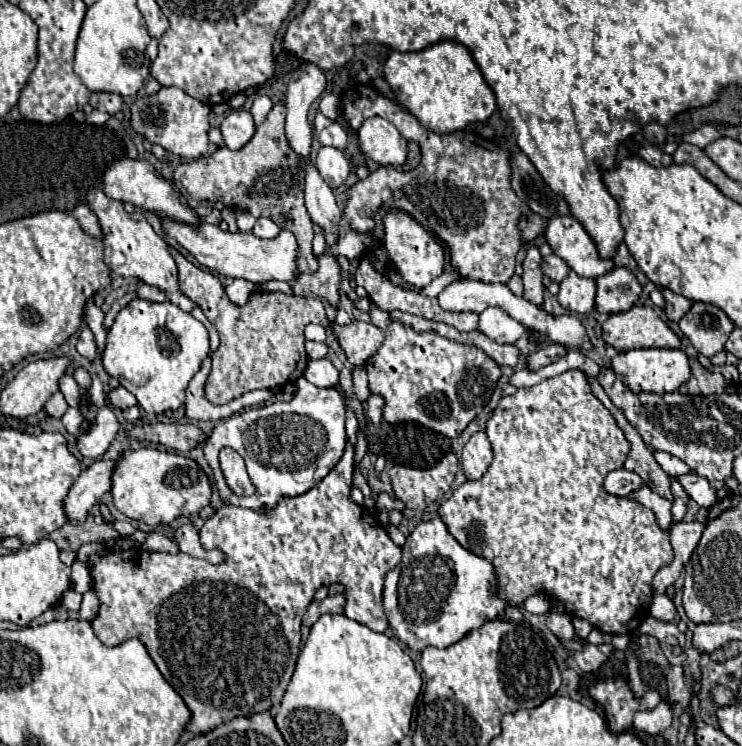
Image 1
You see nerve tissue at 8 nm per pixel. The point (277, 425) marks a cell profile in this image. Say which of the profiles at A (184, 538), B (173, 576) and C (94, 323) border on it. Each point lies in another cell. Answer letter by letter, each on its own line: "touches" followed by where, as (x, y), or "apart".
A: apart
B: touches (295, 495)
C: apart

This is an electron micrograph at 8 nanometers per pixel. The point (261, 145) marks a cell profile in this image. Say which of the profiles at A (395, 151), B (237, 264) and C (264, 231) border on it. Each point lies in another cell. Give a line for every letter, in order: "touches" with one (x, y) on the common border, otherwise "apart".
A: apart
B: touches (298, 247)
C: touches (271, 220)

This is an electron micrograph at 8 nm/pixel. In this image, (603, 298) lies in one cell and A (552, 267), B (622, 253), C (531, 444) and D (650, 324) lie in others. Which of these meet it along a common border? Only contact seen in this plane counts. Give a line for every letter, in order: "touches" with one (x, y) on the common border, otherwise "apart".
A: apart
B: touches (632, 273)
C: apart
D: touches (623, 311)

